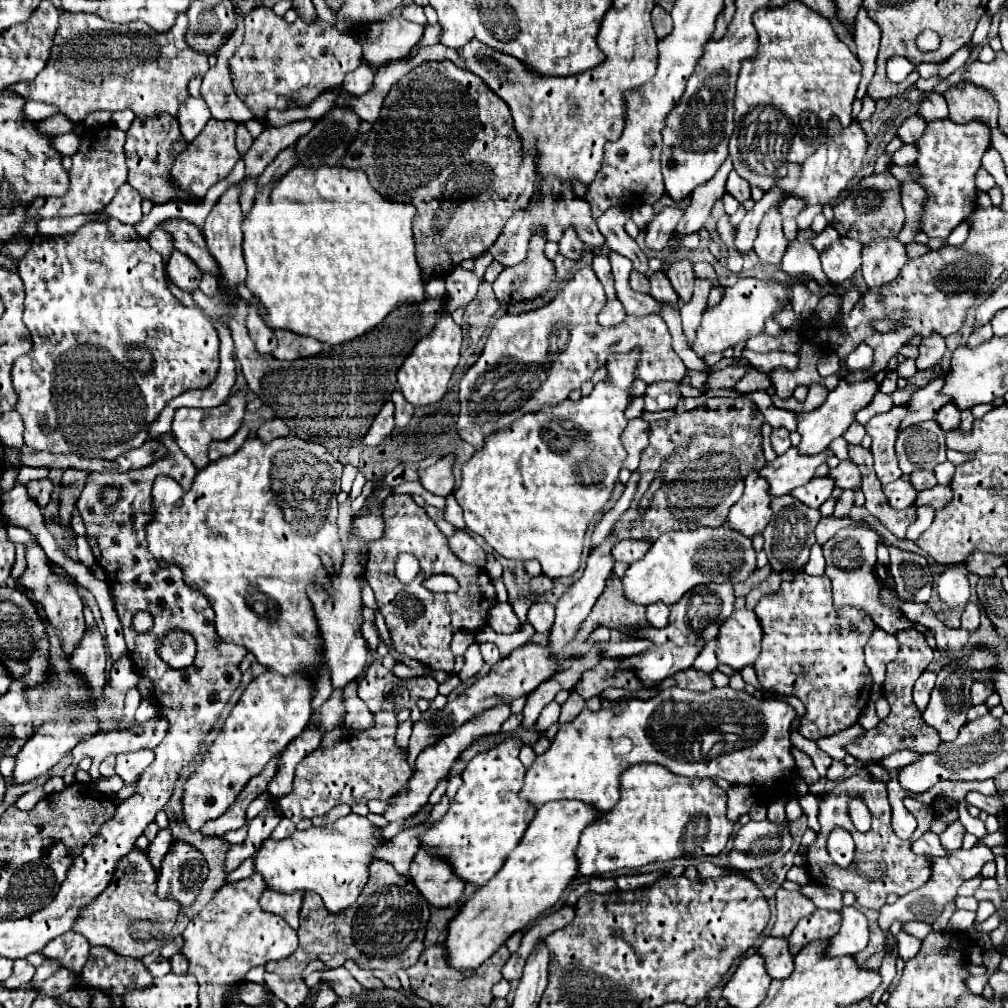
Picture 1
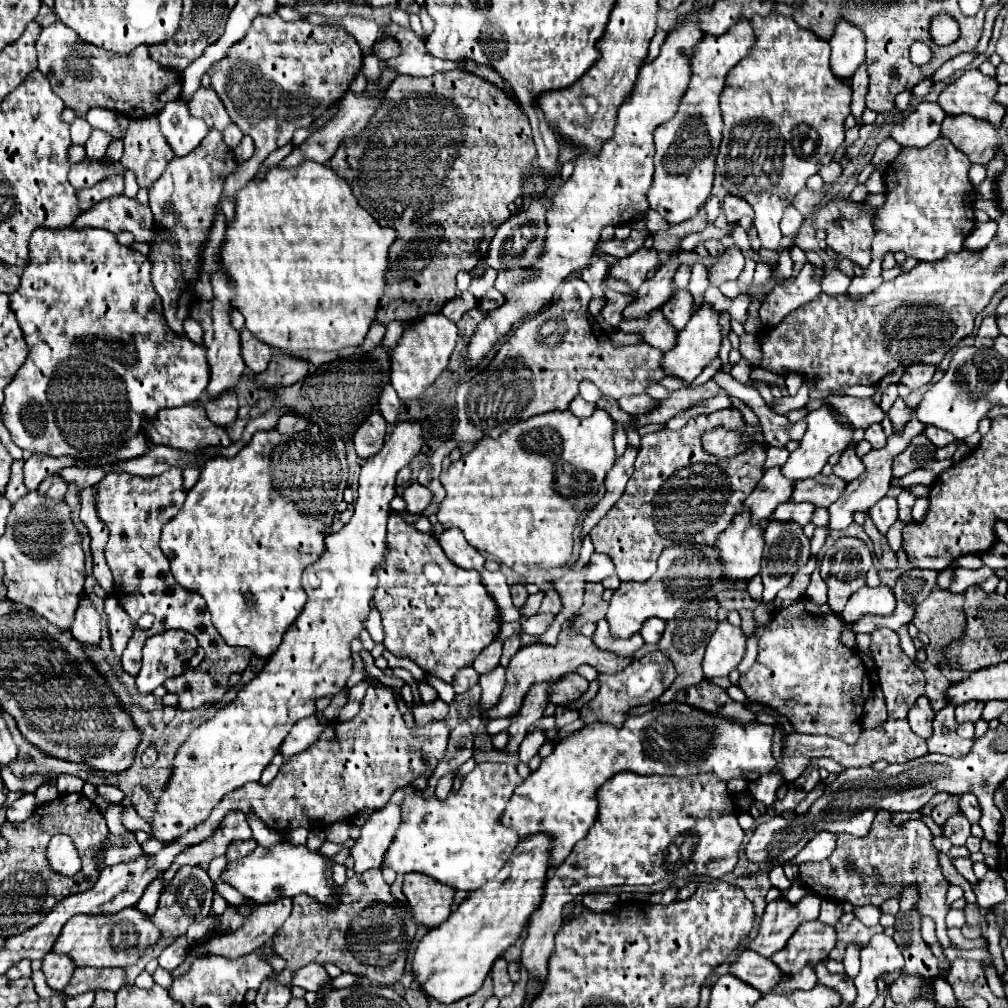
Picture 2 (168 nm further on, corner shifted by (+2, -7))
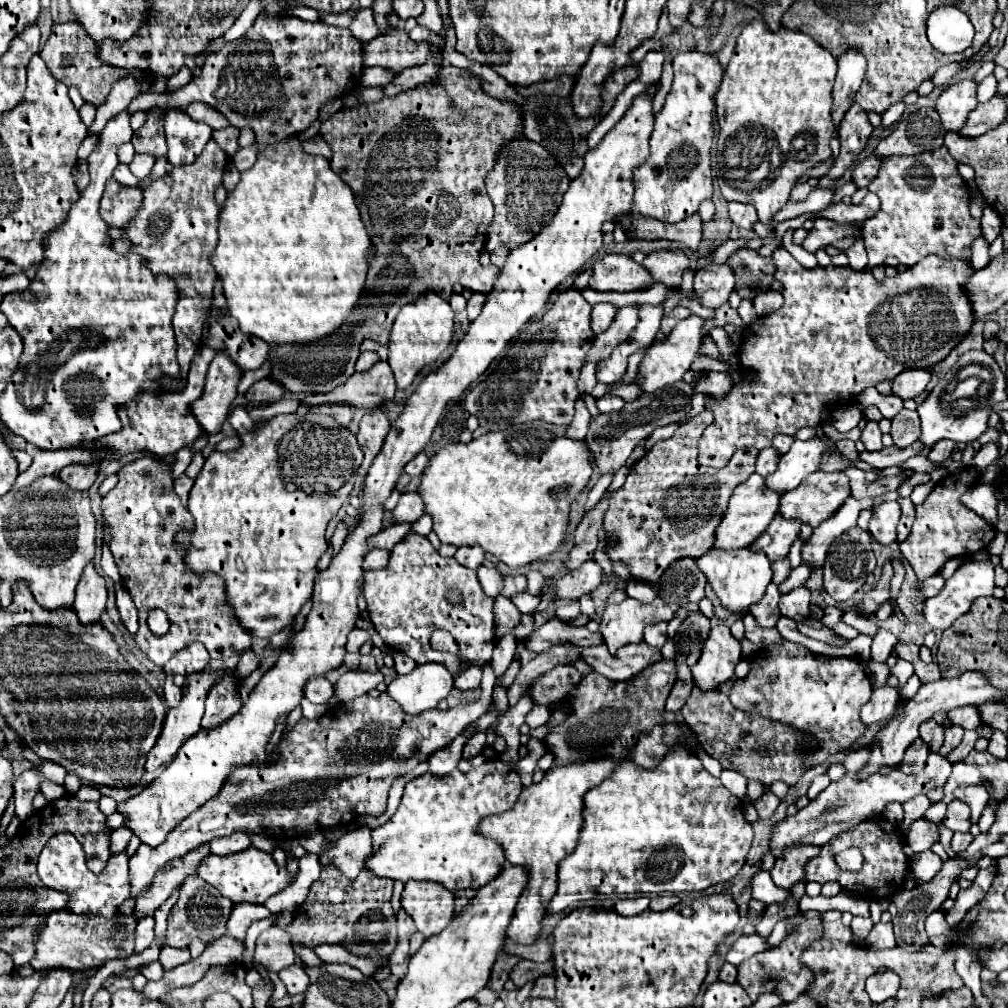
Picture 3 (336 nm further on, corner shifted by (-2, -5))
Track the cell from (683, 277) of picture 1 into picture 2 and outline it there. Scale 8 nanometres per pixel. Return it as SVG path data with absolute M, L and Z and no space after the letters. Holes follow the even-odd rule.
M676 291L668 303L662 305L662 311L666 315L666 319L680 331L684 329L684 325L688 323L688 319L692 317L694 309L692 309L692 295L690 291Z

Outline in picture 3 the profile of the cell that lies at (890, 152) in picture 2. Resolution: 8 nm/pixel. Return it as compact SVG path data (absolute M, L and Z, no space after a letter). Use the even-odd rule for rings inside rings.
M866 157L862 159L854 169L852 169L852 181L856 183L858 189L866 187L874 177L876 177L876 171L880 169L880 159L874 159L874 157Z

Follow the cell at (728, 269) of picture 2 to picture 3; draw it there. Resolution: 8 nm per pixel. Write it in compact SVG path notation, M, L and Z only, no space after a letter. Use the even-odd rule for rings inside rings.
M710 263L694 275L694 293L698 295L702 307L716 309L728 301L734 291L734 283L736 275L728 265Z

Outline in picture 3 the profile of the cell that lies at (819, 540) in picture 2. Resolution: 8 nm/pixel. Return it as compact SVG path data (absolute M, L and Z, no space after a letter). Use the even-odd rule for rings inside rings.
M800 563L796 569L792 569L792 571L790 571L788 579L786 579L784 583L780 583L780 585L778 585L780 595L790 593L790 591L794 591L794 589L802 587L802 585L806 583L806 579L808 579L808 577L810 577L810 569L808 569L804 563Z

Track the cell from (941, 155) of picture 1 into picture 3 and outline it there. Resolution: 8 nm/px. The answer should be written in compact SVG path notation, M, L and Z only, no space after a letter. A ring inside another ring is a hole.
M938 147L934 151L926 151L920 155L912 155L912 157L890 157L880 165L880 171L876 175L876 179L872 179L872 183L868 185L868 191L876 193L880 197L880 211L866 219L866 223L862 225L862 237L866 243L866 251L868 251L868 259L886 259L886 257L896 257L900 264L906 267L914 267L920 259L924 259L926 255L940 255L944 259L970 259L970 245L974 239L980 237L982 229L980 229L980 221L972 219L968 205L970 205L970 189L966 185L966 181L958 175L958 161L952 159L952 155L946 151L946 147Z

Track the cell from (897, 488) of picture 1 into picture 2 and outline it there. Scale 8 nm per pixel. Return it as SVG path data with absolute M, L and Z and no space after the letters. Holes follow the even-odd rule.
M882 497L868 513L880 533L886 533L888 527L898 519L898 503L894 497Z

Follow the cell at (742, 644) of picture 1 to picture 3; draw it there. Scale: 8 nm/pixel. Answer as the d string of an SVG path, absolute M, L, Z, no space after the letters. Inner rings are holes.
M728 625L710 629L698 663L692 667L694 683L702 691L714 691L734 677L734 667L742 659L740 643L730 635Z

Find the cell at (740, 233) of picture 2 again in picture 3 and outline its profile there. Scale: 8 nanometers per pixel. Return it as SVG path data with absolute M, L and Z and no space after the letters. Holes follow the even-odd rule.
M778 247L774 253L772 253L772 259L776 263L776 279L784 283L784 289L782 289L782 295L784 295L784 305L774 311L772 315L764 315L764 317L758 317L754 323L746 325L744 327L744 333L742 333L742 343L740 343L740 363L744 369L750 369L754 375L752 375L752 381L740 381L740 383L734 383L734 387L726 393L724 399L714 399L710 397L706 401L706 409L712 411L714 415L714 421L704 429L700 441L698 441L698 463L700 465L708 465L708 467L726 467L728 461L732 459L732 455L736 453L736 449L740 445L752 445L756 447L758 451L762 451L764 447L770 447L774 435L778 433L784 433L784 435L794 435L798 429L802 427L818 427L822 423L822 417L820 417L820 411L826 407L826 409L834 409L838 405L846 405L850 403L852 399L856 399L866 387L874 387L876 383L884 381L884 379L894 379L898 373L906 371L906 369L926 369L926 367L932 367L936 363L940 363L942 359L948 357L948 353L966 337L966 331L970 331L972 323L974 323L974 313L972 313L972 305L970 305L970 299L968 295L964 293L962 289L962 283L974 273L966 261L958 261L958 259L942 259L942 257L936 257L936 255L928 255L924 257L918 265L916 265L916 277L912 281L916 281L916 287L904 291L904 293L898 293L898 295L892 295L890 289L880 289L878 287L878 281L872 277L872 273L868 271L852 271L848 265L846 267L826 267L826 269L820 269L820 267L814 267L814 269L806 269L802 267L784 247Z

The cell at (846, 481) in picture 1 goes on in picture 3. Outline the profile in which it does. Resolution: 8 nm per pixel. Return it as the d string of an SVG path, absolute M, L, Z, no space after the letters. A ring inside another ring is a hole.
M816 471L816 473L808 475L808 479L804 479L804 483L800 483L800 487L796 487L794 491L788 491L780 497L778 513L784 515L784 519L798 519L800 523L806 523L812 529L816 529L824 519L832 517L838 511L838 507L844 503L844 499L848 499L848 497L850 497L850 487L848 487L848 477L844 473Z

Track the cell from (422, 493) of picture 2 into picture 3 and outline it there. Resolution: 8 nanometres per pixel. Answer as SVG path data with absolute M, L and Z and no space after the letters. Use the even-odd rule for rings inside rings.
M416 491L404 493L392 511L392 521L394 523L414 523L422 517L422 513L424 513L424 505L422 505L420 495Z

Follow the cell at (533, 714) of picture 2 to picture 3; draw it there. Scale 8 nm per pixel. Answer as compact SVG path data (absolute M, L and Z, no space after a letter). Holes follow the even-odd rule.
M524 695L518 699L518 703L514 707L508 707L508 711L498 719L496 723L496 735L504 737L506 743L520 743L520 725L524 723L528 711L532 709L532 699L530 695Z

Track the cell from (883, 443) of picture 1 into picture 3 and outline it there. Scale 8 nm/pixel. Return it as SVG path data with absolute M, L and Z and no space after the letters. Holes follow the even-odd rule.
M870 421L870 423L866 423L866 427L862 429L860 441L864 443L864 447L866 447L868 451L878 451L878 449L882 447L880 437L882 437L882 433L880 433L878 423L876 423L876 421Z

